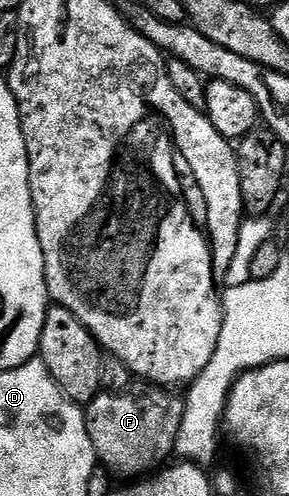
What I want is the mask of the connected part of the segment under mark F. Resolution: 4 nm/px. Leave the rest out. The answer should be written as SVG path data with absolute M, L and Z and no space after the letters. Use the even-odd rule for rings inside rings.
M140 379L127 391L102 391L86 406L84 409L86 431L90 435L90 443L94 443L96 460L108 470L113 478L143 478L159 470L169 460L167 457L171 458L175 454L178 427L182 427L182 415L184 414L184 397L176 393L179 392Z

